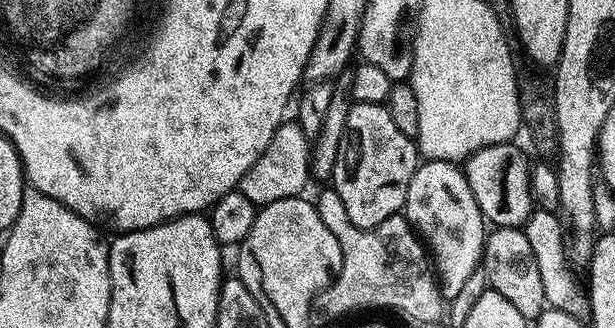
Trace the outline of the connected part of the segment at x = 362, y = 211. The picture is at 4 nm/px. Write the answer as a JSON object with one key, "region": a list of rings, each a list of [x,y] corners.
{"region":[[[353,102],[347,112],[347,124],[333,169],[331,189],[343,200],[351,224],[373,230],[393,214],[401,214],[407,200],[411,176],[419,165],[419,151],[414,139],[399,132],[385,104]]]}

